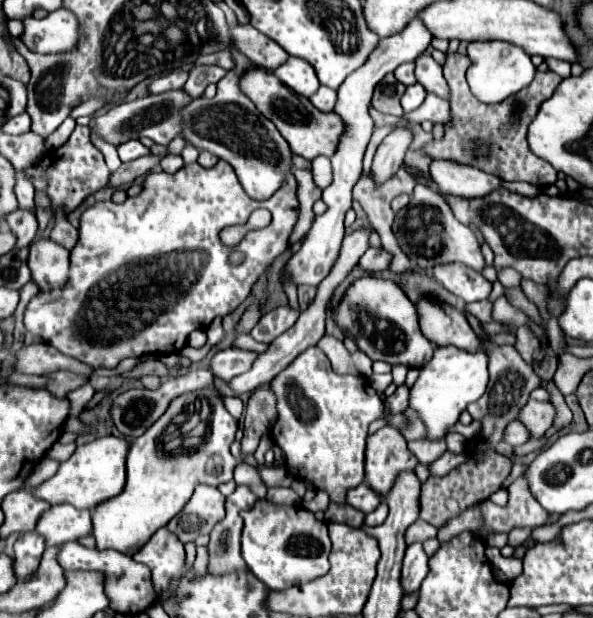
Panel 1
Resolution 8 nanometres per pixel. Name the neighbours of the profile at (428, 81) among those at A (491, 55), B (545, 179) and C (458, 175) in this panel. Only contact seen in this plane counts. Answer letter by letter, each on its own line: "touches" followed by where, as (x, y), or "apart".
A: apart
B: touches (446, 82)
C: apart

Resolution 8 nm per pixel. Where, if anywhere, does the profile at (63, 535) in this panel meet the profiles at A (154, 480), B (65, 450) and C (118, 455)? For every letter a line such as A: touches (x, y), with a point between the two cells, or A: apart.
A: touches (91, 522)
B: apart
C: touches (72, 505)

